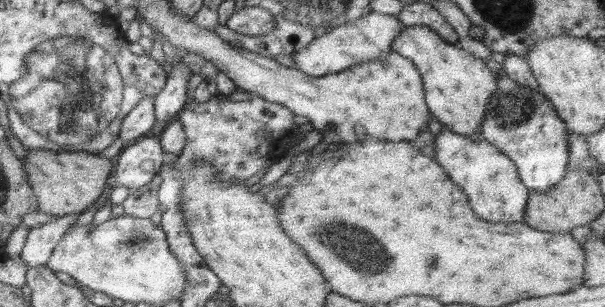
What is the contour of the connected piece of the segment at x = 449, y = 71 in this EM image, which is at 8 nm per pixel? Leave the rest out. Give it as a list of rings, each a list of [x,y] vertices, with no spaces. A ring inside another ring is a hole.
[[[405,26],[392,39],[392,51],[413,62],[422,79],[424,102],[432,114],[444,127],[462,136],[478,135],[479,124],[485,113],[485,106],[496,92],[496,73],[487,69],[482,60],[474,58],[456,44],[446,43],[430,28]]]

